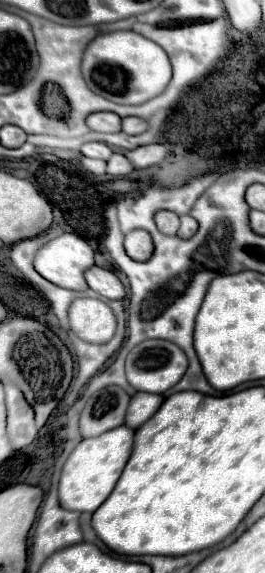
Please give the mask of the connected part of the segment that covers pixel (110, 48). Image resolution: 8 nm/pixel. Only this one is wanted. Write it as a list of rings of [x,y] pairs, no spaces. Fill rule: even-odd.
[[[113,31],[97,35],[87,45],[81,61],[81,73],[93,93],[113,103],[139,105],[163,93],[171,81],[171,63],[167,53],[151,39],[135,31]]]

